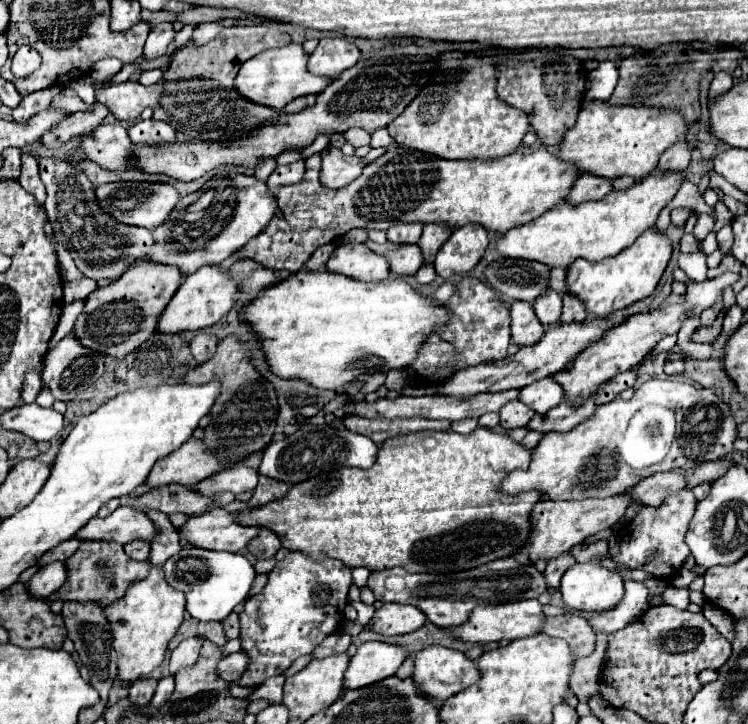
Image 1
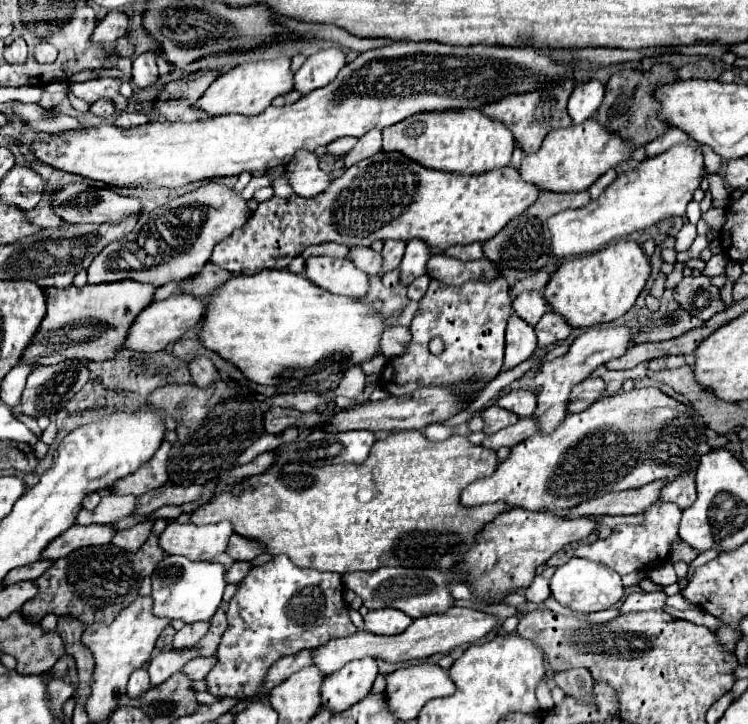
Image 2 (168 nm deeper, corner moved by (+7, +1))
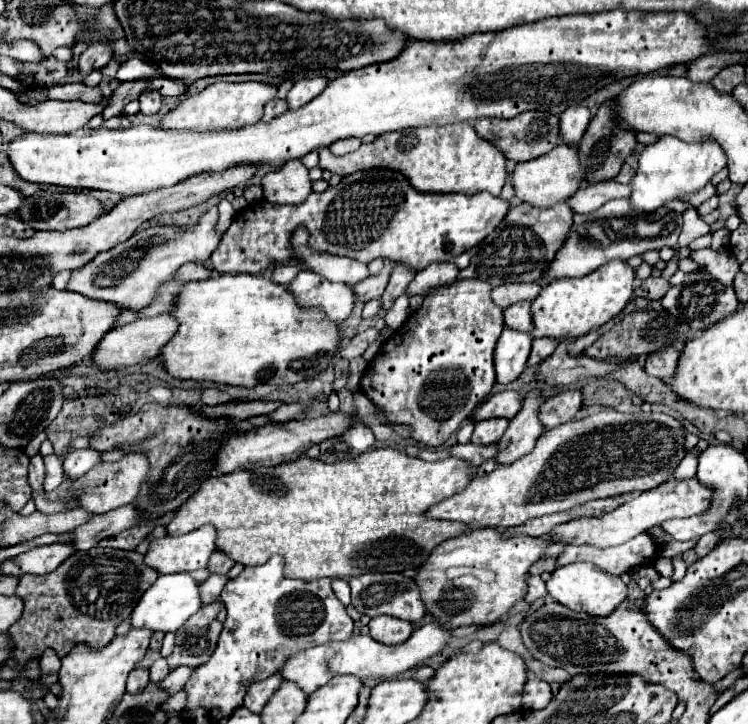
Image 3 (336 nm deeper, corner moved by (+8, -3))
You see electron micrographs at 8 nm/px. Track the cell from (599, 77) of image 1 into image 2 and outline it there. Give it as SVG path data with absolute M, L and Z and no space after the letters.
M589 81L573 89L569 97L569 107L567 107L573 125L583 123L585 119L591 119L595 115L595 111L603 101L603 93L605 93L605 87L599 81Z

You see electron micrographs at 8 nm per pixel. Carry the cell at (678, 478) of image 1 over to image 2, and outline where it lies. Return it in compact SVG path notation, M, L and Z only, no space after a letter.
M653 481L653 483L647 483L645 487L607 493L603 497L589 499L589 501L565 511L565 517L571 517L571 519L575 519L575 517L595 517L595 519L599 519L601 515L643 513L649 505L655 503L663 485L665 485L665 481Z

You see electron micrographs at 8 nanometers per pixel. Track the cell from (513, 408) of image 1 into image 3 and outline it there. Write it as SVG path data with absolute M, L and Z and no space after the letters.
M484 419L484 421L478 421L474 425L472 443L482 443L482 445L498 443L502 439L504 431L508 429L508 425L510 425L508 419Z

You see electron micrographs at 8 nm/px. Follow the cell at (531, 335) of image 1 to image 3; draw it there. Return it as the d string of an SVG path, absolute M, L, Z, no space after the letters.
M506 327L496 343L494 359L496 359L496 381L510 383L514 381L526 367L528 355L532 347L532 335L514 331Z

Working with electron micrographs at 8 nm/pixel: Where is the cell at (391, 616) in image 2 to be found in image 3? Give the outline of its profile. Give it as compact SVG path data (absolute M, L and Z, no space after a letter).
M378 615L378 617L370 619L368 627L370 627L372 639L376 639L380 643L386 643L386 645L402 643L414 631L412 623L402 621L402 619L396 619L396 617L388 617L388 615Z

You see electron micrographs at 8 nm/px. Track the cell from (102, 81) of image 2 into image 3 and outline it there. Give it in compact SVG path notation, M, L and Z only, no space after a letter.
M68 83L68 85L54 85L48 91L50 99L60 99L60 101L74 101L80 99L84 103L102 103L104 95L100 87L90 87L84 83Z

